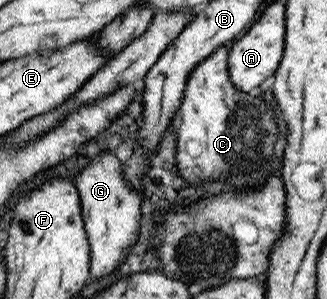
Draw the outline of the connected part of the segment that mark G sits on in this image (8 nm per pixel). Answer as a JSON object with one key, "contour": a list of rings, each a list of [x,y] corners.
{"contour":[[[105,151],[105,155],[100,153],[94,157],[74,182],[80,195],[83,221],[91,250],[90,279],[102,279],[110,275],[113,269],[127,260],[139,239],[142,196],[124,179],[122,165],[115,152]]]}

